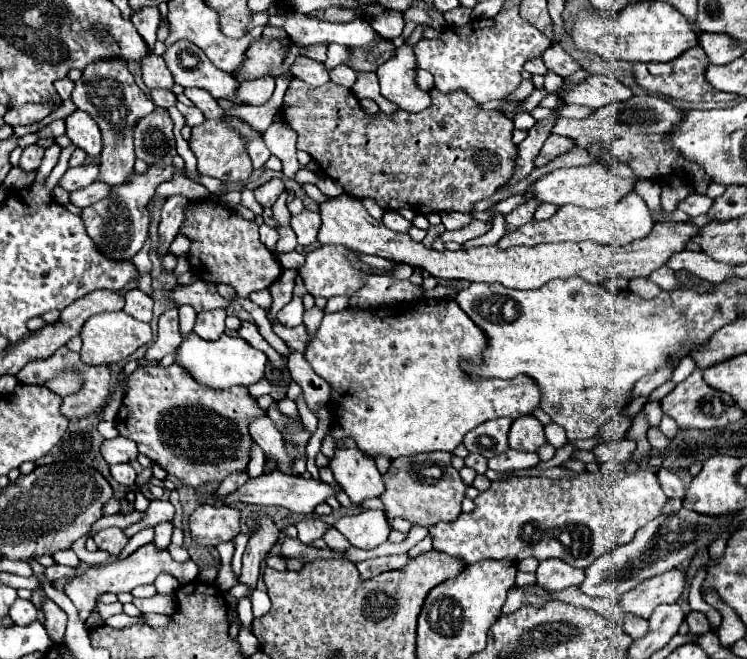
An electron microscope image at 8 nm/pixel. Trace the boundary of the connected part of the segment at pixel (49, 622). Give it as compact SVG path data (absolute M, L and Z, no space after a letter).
M44 599L40 605L40 611L44 615L44 627L48 631L48 635L52 637L52 641L62 643L64 641L64 631L66 631L66 613L52 603L50 599Z

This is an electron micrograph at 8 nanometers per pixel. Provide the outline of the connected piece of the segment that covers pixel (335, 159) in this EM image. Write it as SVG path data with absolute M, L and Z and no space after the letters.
M294 79L286 91L282 105L284 123L298 133L298 149L312 155L312 159L324 169L326 177L344 187L344 193L356 199L372 197L382 209L418 209L418 213L442 213L460 211L470 213L474 203L486 199L496 189L512 179L516 167L518 147L512 143L514 123L500 111L484 111L466 93L436 93L430 89L432 105L422 113L406 113L398 109L392 115L378 113L368 115L360 107L358 99L348 89L326 83L322 87L310 87Z

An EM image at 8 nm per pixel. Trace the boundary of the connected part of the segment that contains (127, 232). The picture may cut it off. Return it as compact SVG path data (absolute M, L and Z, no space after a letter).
M148 165L146 173L142 173L142 175L134 169L130 181L126 183L126 191L124 191L122 185L114 185L110 199L98 201L96 205L82 209L80 219L84 221L84 229L86 229L88 237L94 241L96 249L100 249L100 253L104 253L104 257L108 257L112 261L132 261L132 257L144 247L144 241L148 237L146 205L154 197L156 187L164 181L170 181L174 175L176 175L174 165L168 165L168 167Z

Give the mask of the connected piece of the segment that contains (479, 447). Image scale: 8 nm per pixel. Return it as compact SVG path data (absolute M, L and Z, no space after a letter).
M510 417L490 419L464 437L464 445L470 453L478 453L486 459L496 457L508 449L508 429L512 425Z

